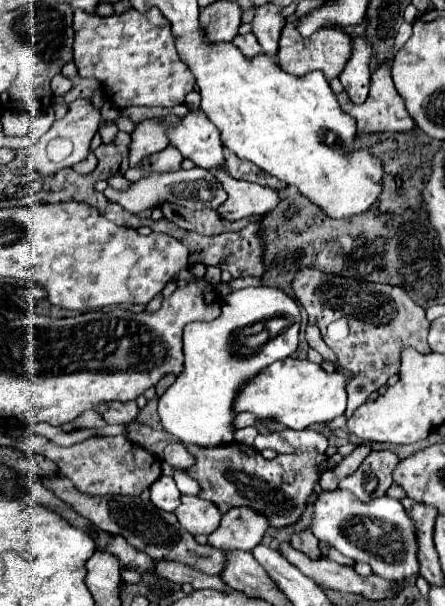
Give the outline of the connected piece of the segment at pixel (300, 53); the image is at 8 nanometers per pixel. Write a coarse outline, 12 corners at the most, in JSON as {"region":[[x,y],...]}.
{"region":[[295,21],[279,39],[279,65],[291,75],[321,71],[337,79],[351,37],[317,31],[303,39]]}

